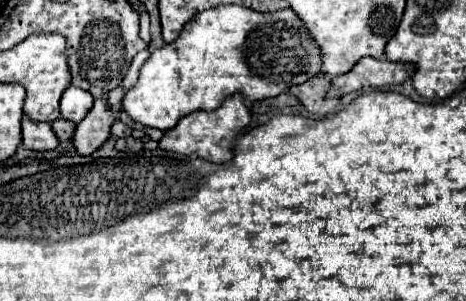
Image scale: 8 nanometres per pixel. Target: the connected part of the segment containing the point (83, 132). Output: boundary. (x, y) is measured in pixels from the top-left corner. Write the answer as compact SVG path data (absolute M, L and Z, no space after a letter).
M107 95L97 97L87 117L75 129L73 143L77 153L89 155L97 147L101 147L111 135L113 121L115 121L115 111L107 105Z

